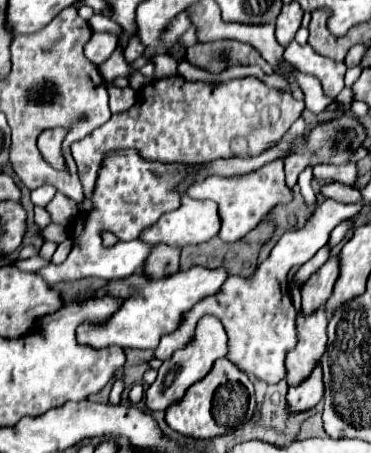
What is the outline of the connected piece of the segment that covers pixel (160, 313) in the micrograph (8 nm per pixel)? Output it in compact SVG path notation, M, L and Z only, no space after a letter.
M191 267L187 271L179 271L171 277L165 279L149 279L141 275L133 275L127 279L113 279L109 281L103 289L97 293L89 293L83 299L91 295L101 295L101 293L113 293L117 297L125 297L121 309L105 323L105 325L81 325L77 329L77 341L87 343L91 347L111 347L119 345L123 349L155 349L161 335L167 335L169 331L177 331L177 323L181 323L185 311L189 307L195 307L205 295L215 295L223 283L225 277L229 277L229 271L219 267L219 269L207 269L207 267Z

